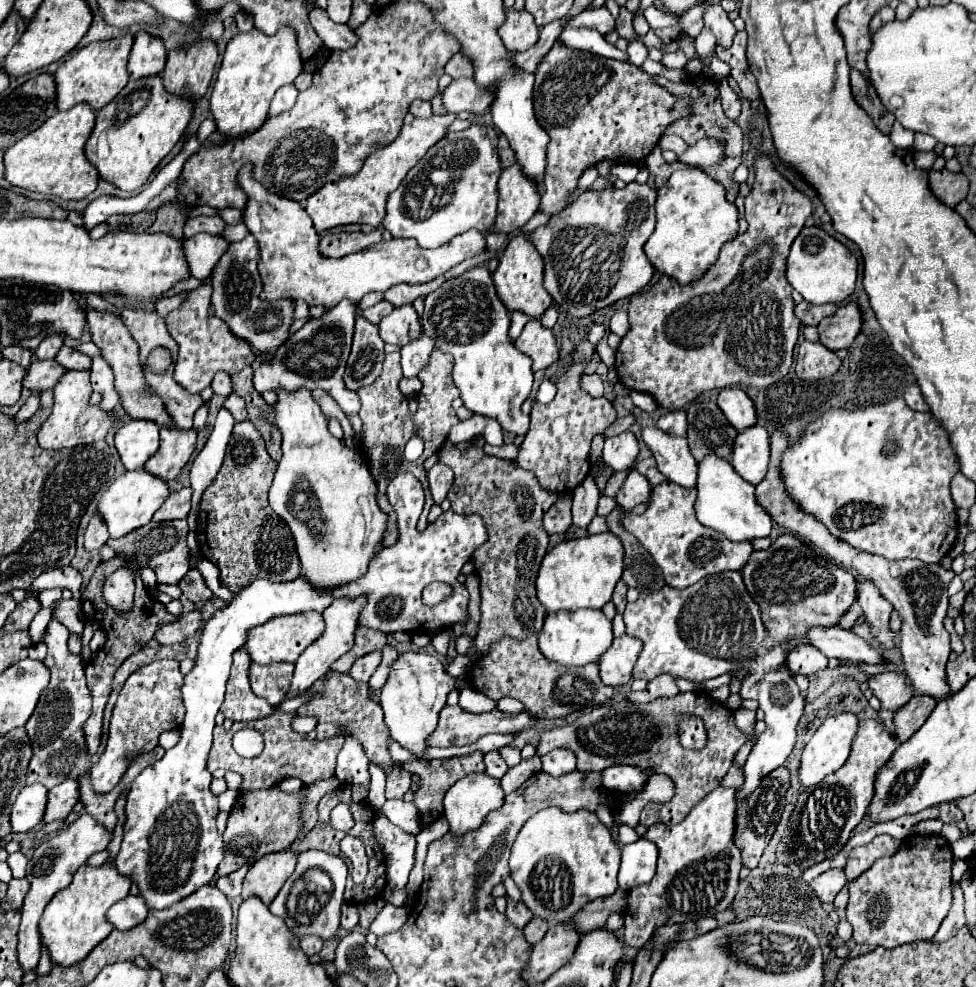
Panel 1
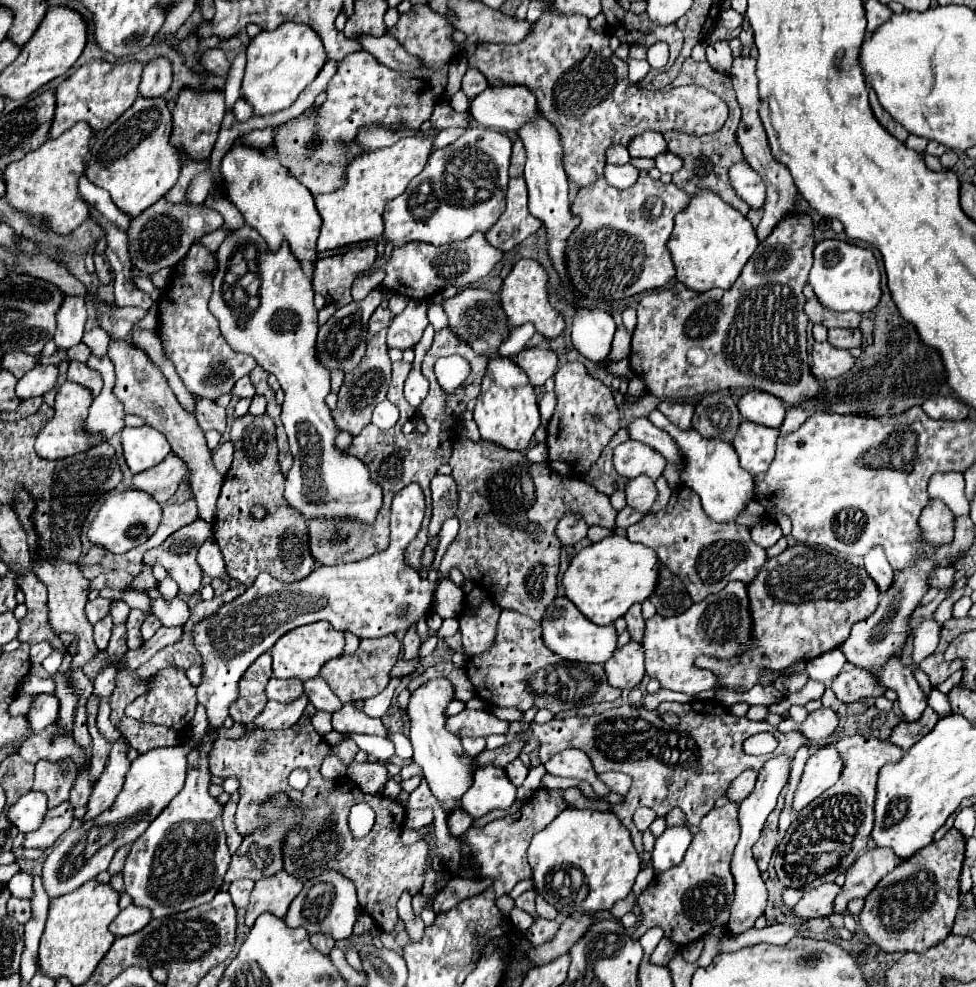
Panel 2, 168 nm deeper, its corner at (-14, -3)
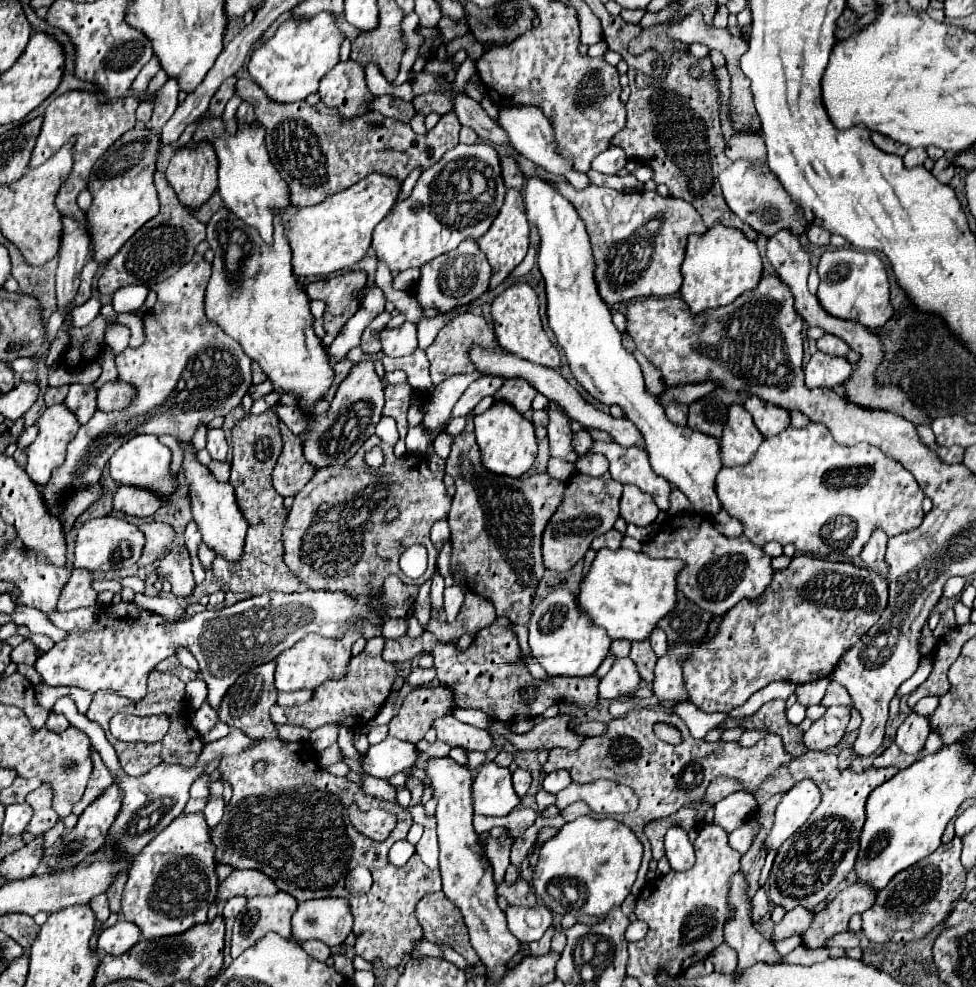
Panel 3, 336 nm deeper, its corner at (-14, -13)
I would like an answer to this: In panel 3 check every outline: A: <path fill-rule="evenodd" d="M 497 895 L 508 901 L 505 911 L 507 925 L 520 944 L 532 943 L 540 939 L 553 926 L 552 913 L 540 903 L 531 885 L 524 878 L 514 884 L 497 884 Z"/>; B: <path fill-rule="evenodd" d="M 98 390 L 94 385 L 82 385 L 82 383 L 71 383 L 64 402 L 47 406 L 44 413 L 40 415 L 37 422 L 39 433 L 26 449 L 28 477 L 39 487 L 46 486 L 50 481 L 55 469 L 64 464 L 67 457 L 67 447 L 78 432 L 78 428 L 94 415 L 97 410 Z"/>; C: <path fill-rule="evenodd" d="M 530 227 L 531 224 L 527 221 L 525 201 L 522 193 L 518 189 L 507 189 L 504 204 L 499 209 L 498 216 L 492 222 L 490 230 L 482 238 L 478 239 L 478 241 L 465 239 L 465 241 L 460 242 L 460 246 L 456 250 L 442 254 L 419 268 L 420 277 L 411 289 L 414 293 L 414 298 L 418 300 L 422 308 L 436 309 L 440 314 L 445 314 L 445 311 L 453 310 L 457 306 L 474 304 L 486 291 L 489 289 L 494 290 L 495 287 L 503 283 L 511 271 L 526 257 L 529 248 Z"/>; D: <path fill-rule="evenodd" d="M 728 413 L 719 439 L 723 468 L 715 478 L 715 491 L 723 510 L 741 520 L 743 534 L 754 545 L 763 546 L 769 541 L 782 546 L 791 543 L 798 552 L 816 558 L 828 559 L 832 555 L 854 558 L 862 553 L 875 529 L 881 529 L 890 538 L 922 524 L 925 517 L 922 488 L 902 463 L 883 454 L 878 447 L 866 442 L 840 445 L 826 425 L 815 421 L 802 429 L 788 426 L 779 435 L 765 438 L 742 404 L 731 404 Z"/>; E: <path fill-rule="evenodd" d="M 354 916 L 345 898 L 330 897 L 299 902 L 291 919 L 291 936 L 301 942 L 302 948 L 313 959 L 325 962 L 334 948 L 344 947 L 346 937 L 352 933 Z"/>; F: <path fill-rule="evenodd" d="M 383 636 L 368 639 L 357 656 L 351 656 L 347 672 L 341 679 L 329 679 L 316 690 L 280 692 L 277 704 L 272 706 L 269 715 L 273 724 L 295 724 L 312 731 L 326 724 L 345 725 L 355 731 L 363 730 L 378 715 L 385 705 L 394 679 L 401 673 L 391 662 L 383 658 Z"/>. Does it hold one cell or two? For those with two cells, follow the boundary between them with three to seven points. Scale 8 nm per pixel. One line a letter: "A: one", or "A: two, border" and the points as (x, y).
A: two, border (539, 903), (537, 902), (533, 906), (509, 906)
B: two, border (64, 402), (73, 413), (81, 424)
C: two, border (477, 241), (477, 245), (485, 255), (491, 268), (489, 288)
D: two, border (765, 438), (748, 462), (741, 465), (723, 467)
E: two, border (301, 942), (309, 939), (322, 940), (332, 948)
F: two, border (315, 690), (311, 698), (301, 704), (277, 704)

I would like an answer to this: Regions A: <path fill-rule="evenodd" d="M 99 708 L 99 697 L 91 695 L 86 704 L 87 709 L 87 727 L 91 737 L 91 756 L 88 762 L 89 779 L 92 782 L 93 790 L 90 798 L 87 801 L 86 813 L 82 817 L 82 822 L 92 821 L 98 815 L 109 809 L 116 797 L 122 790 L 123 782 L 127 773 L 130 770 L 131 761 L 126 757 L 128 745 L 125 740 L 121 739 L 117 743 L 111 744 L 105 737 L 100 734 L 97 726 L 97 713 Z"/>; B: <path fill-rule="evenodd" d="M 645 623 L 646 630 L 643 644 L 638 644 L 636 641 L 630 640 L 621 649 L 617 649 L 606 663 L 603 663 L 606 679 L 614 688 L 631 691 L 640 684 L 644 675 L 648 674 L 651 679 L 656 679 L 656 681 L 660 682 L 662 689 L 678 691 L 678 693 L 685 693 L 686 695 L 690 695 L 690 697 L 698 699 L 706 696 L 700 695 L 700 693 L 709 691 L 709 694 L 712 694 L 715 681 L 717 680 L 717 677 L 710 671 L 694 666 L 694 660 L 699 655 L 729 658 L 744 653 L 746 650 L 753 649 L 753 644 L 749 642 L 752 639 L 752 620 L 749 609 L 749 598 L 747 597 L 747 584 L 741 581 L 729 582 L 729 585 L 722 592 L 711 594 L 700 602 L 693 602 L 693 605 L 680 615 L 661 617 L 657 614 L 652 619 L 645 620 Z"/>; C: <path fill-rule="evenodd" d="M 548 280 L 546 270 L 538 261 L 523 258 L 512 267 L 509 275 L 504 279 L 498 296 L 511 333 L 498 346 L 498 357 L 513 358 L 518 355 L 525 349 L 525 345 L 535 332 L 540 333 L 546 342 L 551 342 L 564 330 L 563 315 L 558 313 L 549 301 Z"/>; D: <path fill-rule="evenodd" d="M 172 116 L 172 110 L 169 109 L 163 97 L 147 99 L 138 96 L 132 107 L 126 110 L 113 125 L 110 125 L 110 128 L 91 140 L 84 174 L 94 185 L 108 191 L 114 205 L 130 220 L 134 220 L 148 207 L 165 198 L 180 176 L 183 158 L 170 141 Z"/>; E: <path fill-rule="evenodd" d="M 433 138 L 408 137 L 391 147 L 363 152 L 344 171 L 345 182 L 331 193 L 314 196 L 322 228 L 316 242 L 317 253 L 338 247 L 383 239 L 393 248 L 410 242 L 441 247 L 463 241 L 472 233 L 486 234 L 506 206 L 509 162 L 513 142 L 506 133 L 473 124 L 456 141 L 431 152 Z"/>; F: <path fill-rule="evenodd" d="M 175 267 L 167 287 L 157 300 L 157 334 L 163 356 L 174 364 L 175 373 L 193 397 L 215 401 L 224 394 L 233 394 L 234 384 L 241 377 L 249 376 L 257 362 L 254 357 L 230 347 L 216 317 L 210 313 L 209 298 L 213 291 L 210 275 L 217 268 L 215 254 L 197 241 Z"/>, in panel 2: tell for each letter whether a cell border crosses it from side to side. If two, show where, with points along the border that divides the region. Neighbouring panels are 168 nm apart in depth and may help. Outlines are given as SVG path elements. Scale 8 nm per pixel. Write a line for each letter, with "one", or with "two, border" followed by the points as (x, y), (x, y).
A: two, border (112, 744), (101, 775), (92, 783)
B: two, border (643, 644), (644, 659), (645, 673)
C: two, border (510, 329), (529, 322), (536, 331)
D: one
E: two, border (431, 152), (421, 170), (408, 183), (405, 189), (382, 209), (381, 238)
F: one

